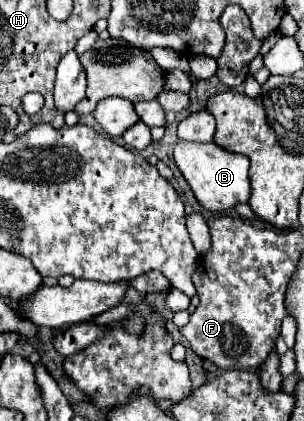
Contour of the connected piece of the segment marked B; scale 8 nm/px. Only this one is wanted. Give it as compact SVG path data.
M180 140L174 148L174 160L182 170L184 178L188 180L192 192L196 194L198 202L210 212L224 212L234 208L238 202L248 202L250 196L250 180L248 180L248 166L250 160L244 154L234 154L218 146L216 142L198 144Z

